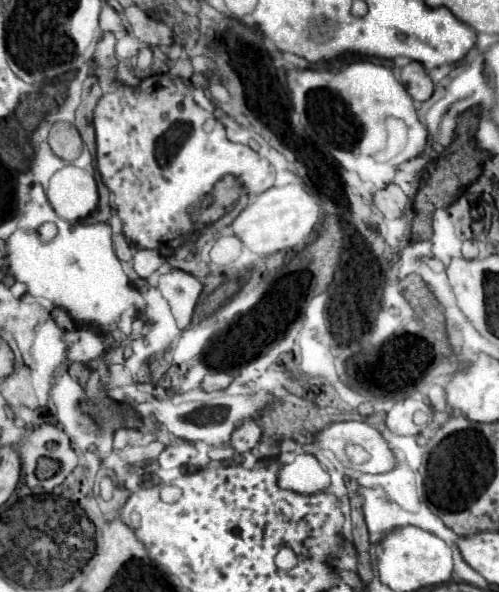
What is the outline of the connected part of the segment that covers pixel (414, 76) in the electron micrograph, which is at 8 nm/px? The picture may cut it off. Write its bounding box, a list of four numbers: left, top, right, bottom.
[400,62,434,102]

